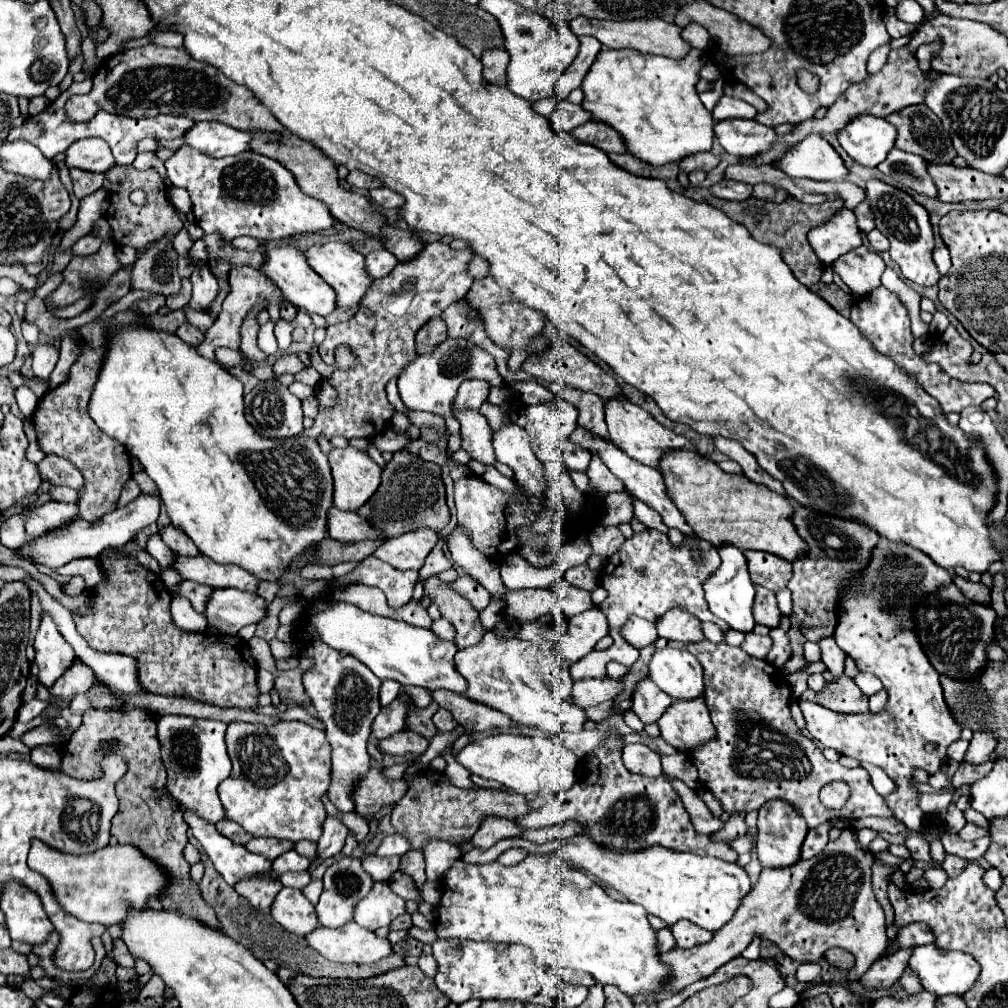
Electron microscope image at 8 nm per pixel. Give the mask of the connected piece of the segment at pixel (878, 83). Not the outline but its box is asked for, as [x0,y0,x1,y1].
[740,46,928,164]

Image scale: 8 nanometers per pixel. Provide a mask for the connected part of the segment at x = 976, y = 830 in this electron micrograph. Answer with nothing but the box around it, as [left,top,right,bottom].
[960,822,988,840]

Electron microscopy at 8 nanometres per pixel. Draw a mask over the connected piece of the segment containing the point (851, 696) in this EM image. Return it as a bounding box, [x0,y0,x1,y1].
[800,676,868,714]

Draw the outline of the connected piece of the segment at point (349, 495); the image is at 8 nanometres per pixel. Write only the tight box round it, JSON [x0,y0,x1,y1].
[328,446,382,510]

